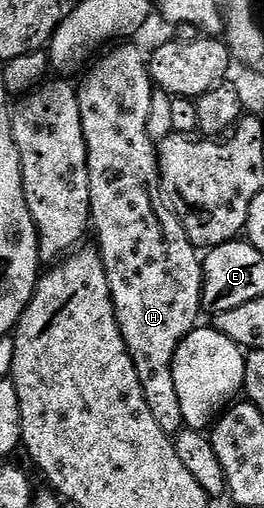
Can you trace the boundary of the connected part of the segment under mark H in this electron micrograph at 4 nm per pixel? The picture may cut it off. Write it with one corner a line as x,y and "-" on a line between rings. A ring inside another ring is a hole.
119,43
112,48
116,48
112,53
104,52
82,74
83,82
77,85
89,163
91,225
94,232
95,229
99,232
97,248
109,275
117,323
137,367
149,411
153,411
153,419
157,419
157,427
161,427
161,431
174,435
184,428
184,424
179,385
173,379
171,365
175,361
177,347
200,324
199,313
204,312
203,263
200,250
189,239
183,220
176,215
175,206
163,189
157,145
149,135
149,107
153,92
149,57
131,44
135,43

